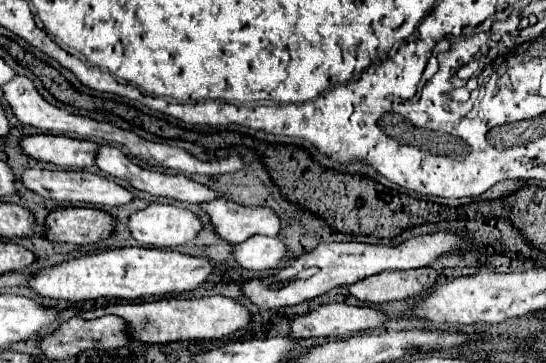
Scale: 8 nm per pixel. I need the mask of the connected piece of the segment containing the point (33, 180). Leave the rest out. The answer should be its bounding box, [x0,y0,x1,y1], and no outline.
[20,168,132,206]

